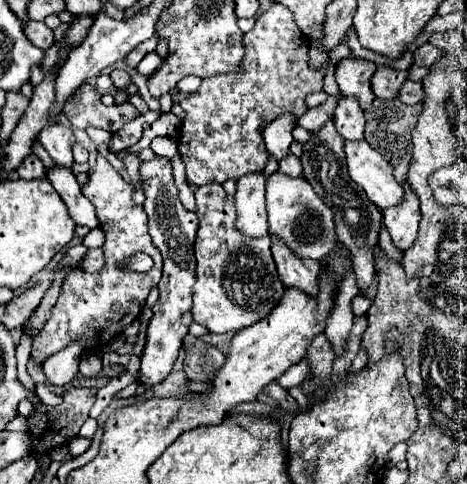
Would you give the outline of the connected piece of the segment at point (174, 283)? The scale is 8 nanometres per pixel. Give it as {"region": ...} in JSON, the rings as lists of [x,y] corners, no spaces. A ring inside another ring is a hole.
{"region":[[[157,157],[155,161],[143,161],[141,179],[143,179],[143,191],[145,191],[143,209],[149,217],[149,235],[165,261],[163,277],[159,281],[161,295],[159,295],[159,301],[153,305],[153,319],[149,321],[149,329],[147,329],[147,345],[141,357],[141,383],[149,389],[155,383],[161,383],[169,375],[179,355],[179,349],[183,347],[183,337],[187,335],[189,325],[193,323],[193,317],[191,317],[193,283],[195,283],[193,243],[197,233],[197,215],[187,211],[181,205],[177,187],[171,177],[169,159]]]}

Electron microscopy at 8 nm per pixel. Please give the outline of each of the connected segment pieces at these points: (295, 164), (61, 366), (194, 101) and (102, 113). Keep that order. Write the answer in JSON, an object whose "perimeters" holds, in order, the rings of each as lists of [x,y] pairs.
{"perimeters":[[[[295,155],[285,157],[283,161],[279,161],[279,173],[287,175],[287,177],[303,177],[301,175],[301,161]]],[[[71,343],[71,347],[65,347],[63,351],[51,355],[43,363],[43,373],[47,377],[47,383],[55,387],[65,387],[71,383],[79,373],[79,361],[83,353],[83,343]]],[[[275,3],[269,11],[259,15],[255,27],[245,33],[243,43],[245,57],[241,61],[241,75],[219,75],[203,79],[201,87],[179,103],[185,111],[179,133],[179,155],[185,163],[189,185],[199,187],[205,183],[225,183],[227,179],[237,181],[247,173],[261,173],[267,163],[267,149],[261,129],[265,129],[283,113],[293,113],[295,119],[301,119],[307,111],[305,97],[309,93],[323,91],[323,73],[309,67],[309,41],[295,25],[287,7]]],[[[89,83],[79,87],[79,91],[75,91],[75,95],[63,107],[63,113],[77,129],[99,127],[109,133],[117,133],[125,123],[129,123],[139,115],[129,101],[123,105],[105,107],[101,103],[101,95],[97,93],[97,89]]]]}

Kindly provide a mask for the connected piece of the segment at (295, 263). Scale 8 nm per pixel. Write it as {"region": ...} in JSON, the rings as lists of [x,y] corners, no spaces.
{"region":[[[273,239],[271,251],[273,251],[273,259],[277,263],[279,279],[283,281],[283,285],[295,287],[295,289],[303,291],[305,295],[317,297],[321,263],[295,257],[279,239]]]}

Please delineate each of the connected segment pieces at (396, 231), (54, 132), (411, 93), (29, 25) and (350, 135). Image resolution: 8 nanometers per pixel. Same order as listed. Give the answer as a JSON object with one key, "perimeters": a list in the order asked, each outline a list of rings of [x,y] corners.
{"perimeters":[[[[403,183],[403,187],[405,187],[403,203],[383,211],[383,225],[387,227],[393,245],[401,251],[407,251],[417,239],[417,225],[421,215],[419,215],[419,201],[415,193],[407,183]]],[[[51,125],[51,127],[45,127],[39,137],[41,145],[45,147],[45,151],[51,155],[51,159],[59,165],[59,167],[65,167],[65,169],[71,169],[75,165],[73,161],[73,155],[71,155],[71,147],[75,143],[75,137],[71,133],[69,127],[63,127],[63,125]]],[[[405,81],[401,91],[399,91],[399,101],[407,103],[407,105],[415,105],[415,103],[423,103],[425,99],[425,91],[421,87],[421,83],[415,81]]],[[[27,21],[23,25],[23,31],[25,35],[29,37],[31,43],[35,43],[39,49],[47,51],[53,43],[55,43],[55,37],[53,37],[53,31],[43,23],[43,21]]],[[[343,97],[335,109],[335,127],[339,135],[345,141],[361,141],[363,139],[363,127],[365,127],[365,117],[363,111],[353,97]]]]}

